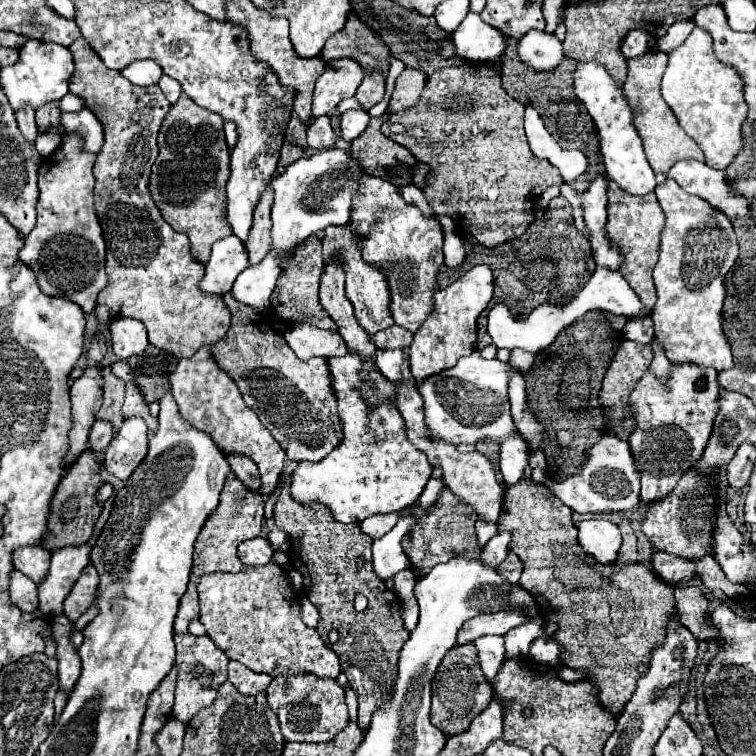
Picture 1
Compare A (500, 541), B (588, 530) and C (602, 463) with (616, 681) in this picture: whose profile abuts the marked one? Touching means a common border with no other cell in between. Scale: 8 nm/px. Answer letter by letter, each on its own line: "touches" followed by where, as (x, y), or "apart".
A: touches (510, 538)
B: touches (589, 553)
C: touches (557, 497)

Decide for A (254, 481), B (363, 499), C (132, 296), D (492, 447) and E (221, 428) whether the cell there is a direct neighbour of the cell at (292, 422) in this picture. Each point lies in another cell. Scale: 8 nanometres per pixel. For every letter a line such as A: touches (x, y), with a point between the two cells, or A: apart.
A: apart
B: touches (337, 416)
C: touches (229, 323)
D: apart
E: touches (246, 403)

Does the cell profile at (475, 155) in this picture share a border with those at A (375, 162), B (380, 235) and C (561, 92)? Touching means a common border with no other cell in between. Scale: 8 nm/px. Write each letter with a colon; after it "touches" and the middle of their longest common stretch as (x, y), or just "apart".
A: touches (397, 143)
B: touches (428, 202)
C: touches (509, 93)

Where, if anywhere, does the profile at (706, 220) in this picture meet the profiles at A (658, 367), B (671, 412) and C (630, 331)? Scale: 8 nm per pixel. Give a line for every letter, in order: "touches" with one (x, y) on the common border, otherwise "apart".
A: touches (663, 348)
B: touches (696, 363)
C: touches (653, 325)

